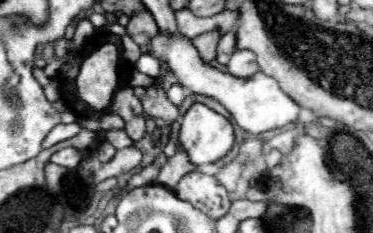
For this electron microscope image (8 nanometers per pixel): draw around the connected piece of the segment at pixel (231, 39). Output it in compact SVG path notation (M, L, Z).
M227 31L225 35L221 35L219 47L217 47L217 61L225 65L233 55L233 51L235 51L235 31Z

